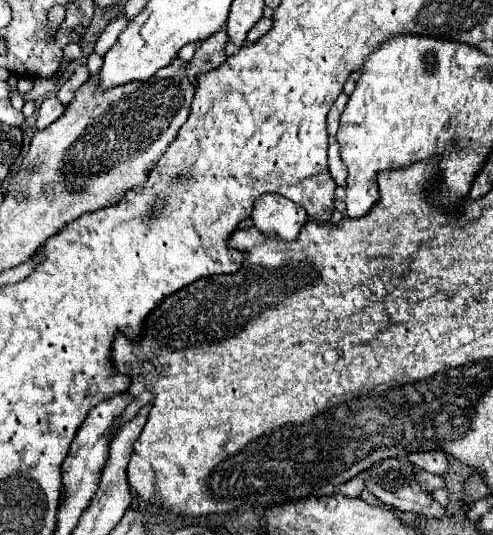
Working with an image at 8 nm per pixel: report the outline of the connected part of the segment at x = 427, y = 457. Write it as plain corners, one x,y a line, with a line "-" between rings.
415,452
415,454
409,454
407,458
409,462
413,462
415,466
419,466
429,474
443,476
449,470
449,458
445,452

